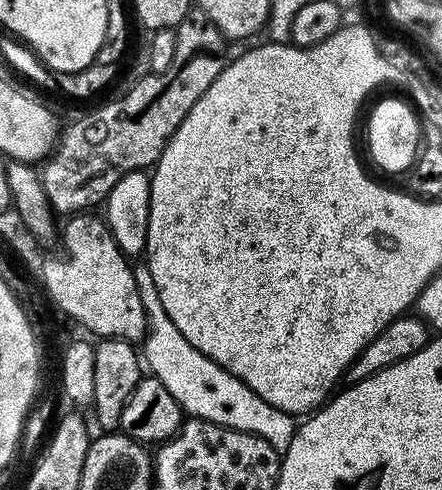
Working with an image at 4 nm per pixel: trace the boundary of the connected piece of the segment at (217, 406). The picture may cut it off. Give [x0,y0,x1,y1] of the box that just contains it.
[133,262,297,454]

